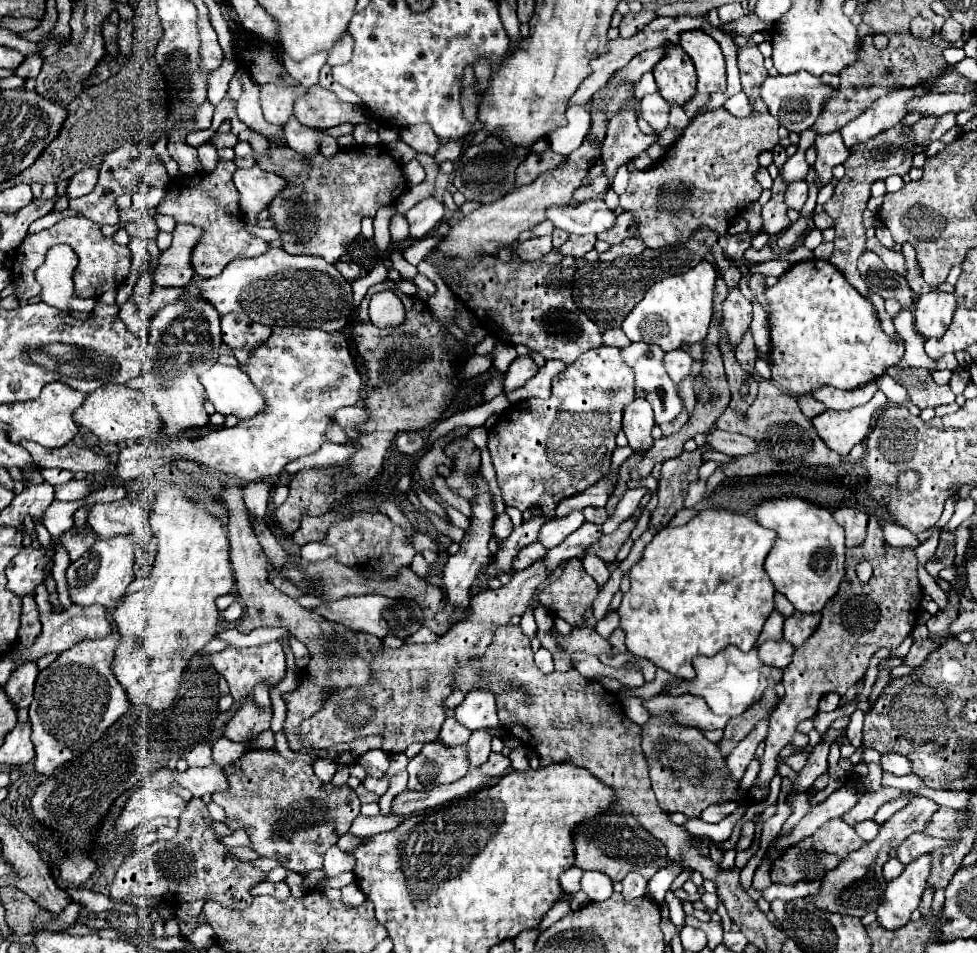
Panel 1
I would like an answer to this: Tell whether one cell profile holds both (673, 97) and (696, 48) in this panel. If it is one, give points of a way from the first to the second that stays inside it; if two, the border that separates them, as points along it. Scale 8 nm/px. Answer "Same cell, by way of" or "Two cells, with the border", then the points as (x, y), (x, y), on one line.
Two cells, with the border (679, 43), (683, 47), (683, 50), (687, 52), (687, 54), (691, 57), (692, 63), (695, 65), (697, 75), (696, 91)

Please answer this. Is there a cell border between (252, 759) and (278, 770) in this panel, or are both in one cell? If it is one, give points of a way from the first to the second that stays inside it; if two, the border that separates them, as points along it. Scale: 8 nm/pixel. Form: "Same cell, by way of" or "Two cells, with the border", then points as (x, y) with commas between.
Same cell, by way of (265, 763)

